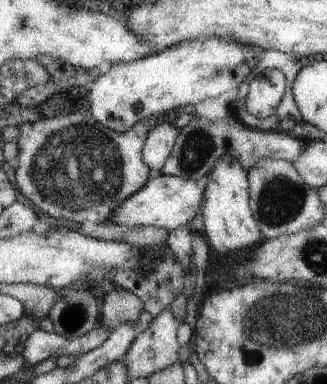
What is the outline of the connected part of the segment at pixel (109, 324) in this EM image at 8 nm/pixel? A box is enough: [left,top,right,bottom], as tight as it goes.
[102,289,142,330]

